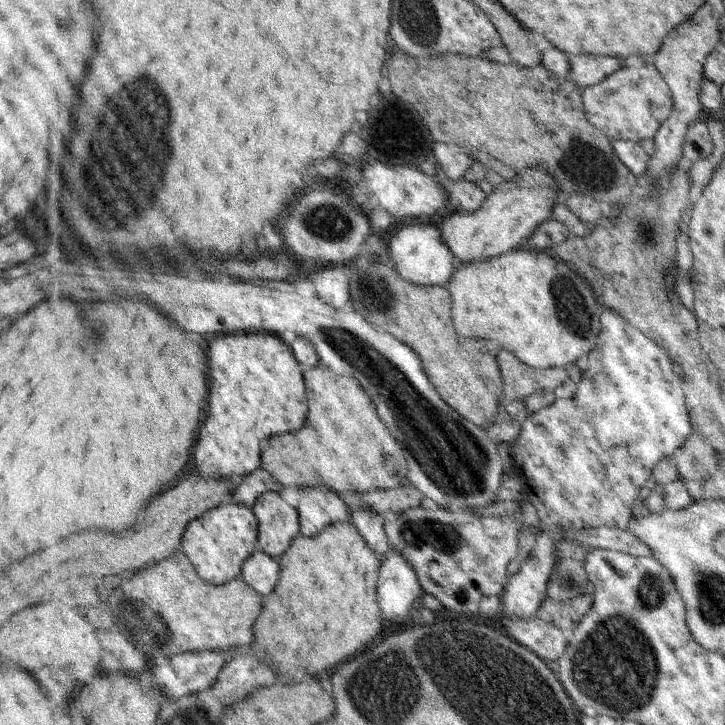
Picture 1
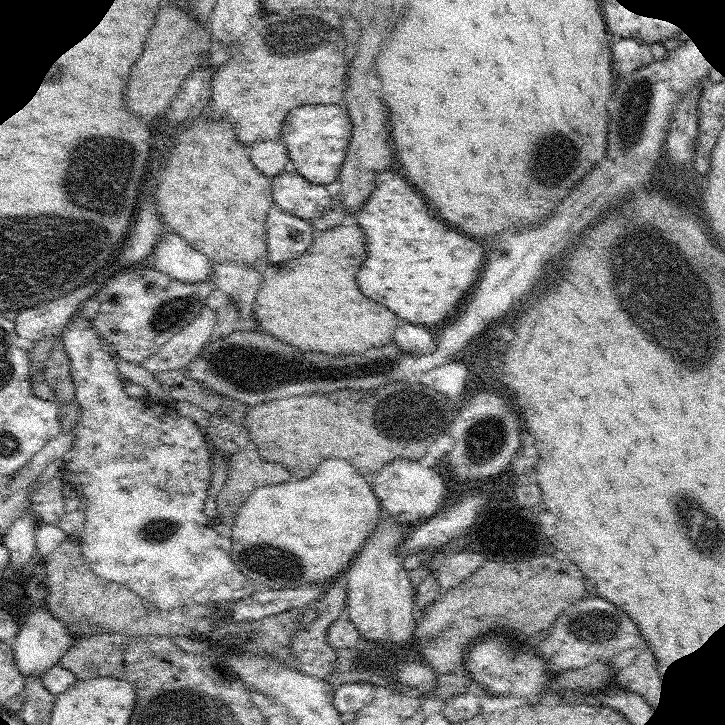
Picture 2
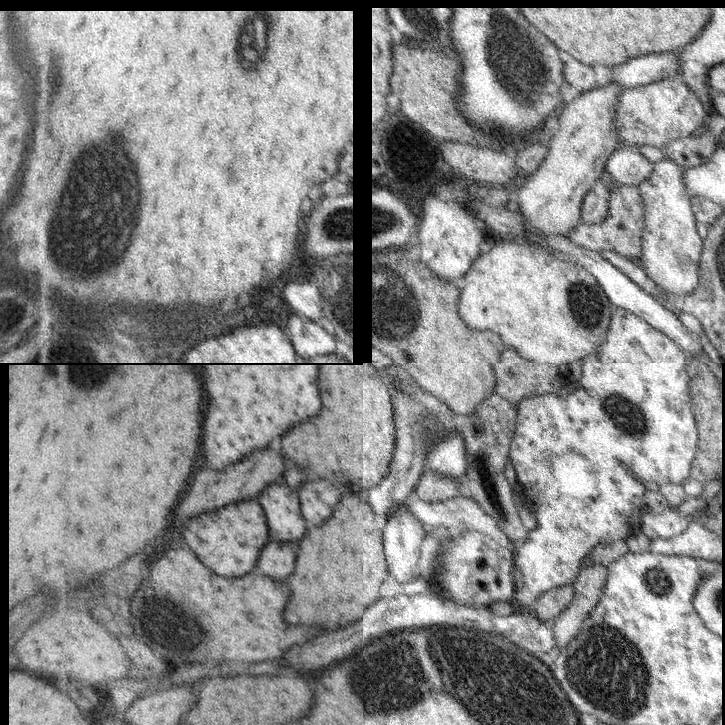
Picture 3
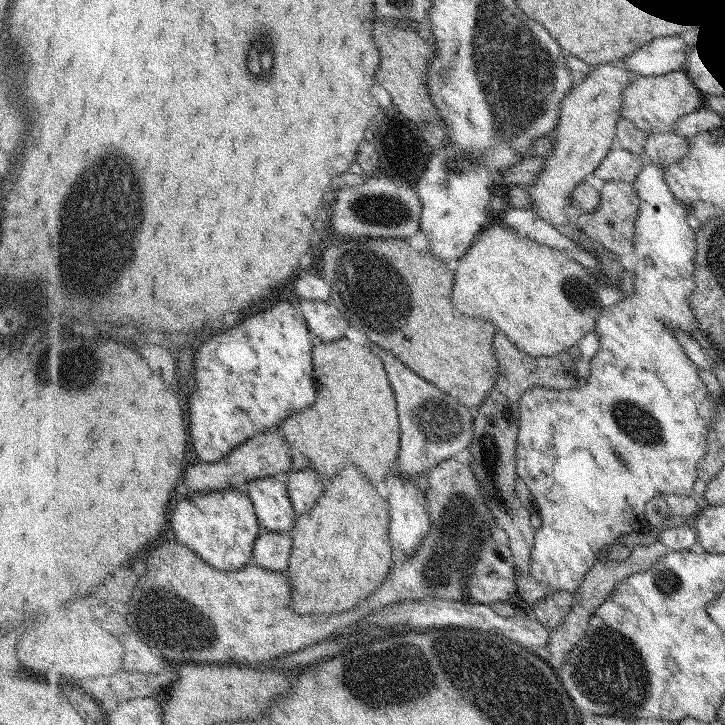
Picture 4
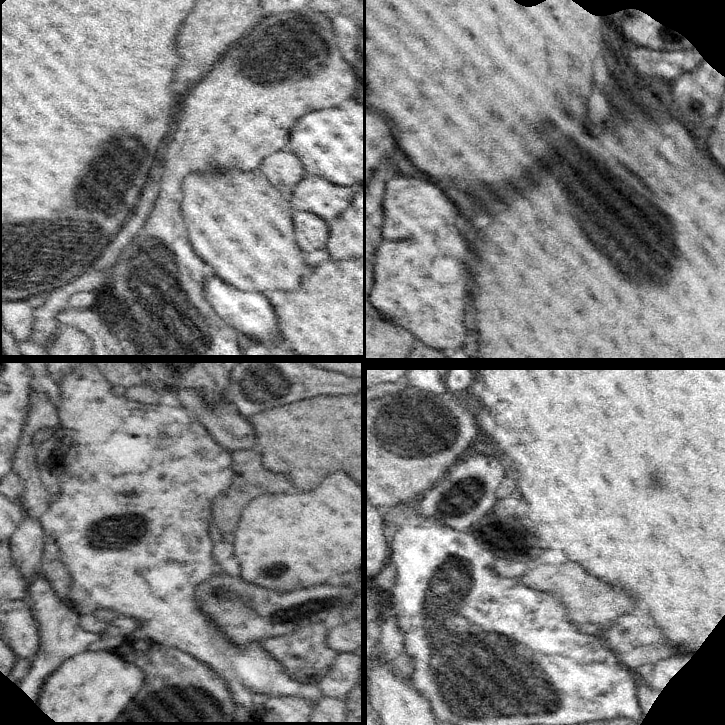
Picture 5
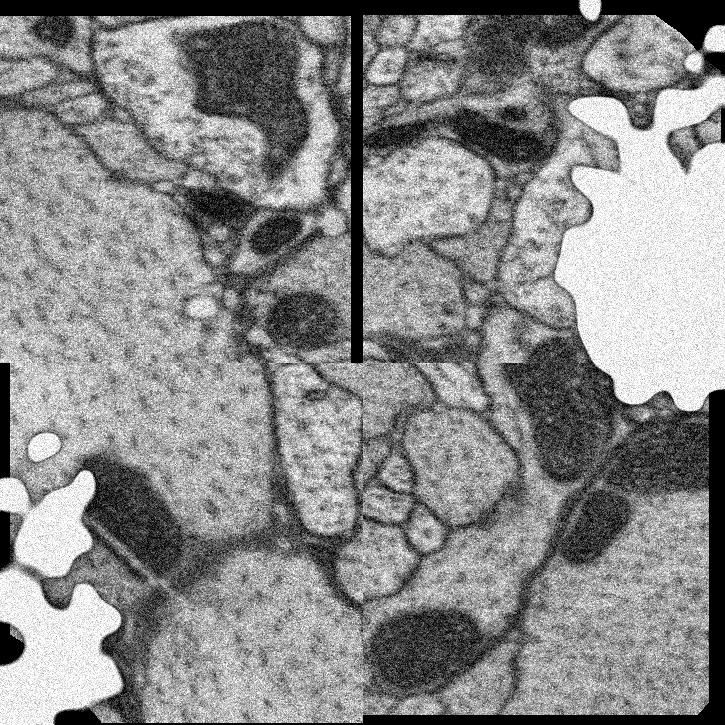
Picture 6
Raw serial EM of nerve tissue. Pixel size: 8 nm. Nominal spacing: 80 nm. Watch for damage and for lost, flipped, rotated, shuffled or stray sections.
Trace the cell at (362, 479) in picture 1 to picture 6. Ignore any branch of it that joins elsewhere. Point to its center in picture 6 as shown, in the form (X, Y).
(378, 379)

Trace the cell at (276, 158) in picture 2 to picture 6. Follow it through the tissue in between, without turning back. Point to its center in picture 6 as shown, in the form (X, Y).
(427, 532)

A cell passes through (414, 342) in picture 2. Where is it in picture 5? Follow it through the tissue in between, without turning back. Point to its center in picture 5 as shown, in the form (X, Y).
(425, 376)

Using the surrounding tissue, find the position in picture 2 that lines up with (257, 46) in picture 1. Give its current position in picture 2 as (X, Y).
(673, 485)

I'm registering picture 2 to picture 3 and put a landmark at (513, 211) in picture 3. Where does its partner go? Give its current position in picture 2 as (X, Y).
(394, 573)

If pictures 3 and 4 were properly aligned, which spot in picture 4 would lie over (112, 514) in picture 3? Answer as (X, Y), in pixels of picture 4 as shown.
(103, 512)

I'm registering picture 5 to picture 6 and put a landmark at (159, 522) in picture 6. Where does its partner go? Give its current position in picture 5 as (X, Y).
(574, 190)

